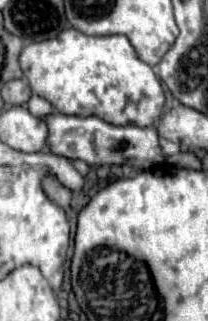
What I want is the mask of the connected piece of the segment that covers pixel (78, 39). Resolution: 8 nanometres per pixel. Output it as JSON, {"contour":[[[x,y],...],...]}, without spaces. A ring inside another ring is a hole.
{"contour":[[[76,28],[62,30],[56,38],[32,42],[20,52],[20,66],[30,82],[34,94],[46,98],[60,114],[72,116],[98,116],[110,124],[138,124],[152,126],[164,106],[164,90],[152,66],[136,56],[126,36],[86,36]]]}

